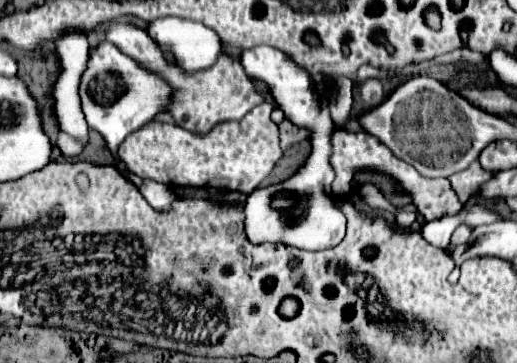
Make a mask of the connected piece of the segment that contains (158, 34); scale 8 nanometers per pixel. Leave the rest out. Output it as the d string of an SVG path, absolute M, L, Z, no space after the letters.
M163 17L163 19L155 19L147 25L147 35L159 45L161 51L171 51L175 63L179 67L183 67L187 73L195 73L195 71L203 71L214 65L219 54L223 50L223 46L218 34L209 27L205 27L199 21L189 21L183 17Z

